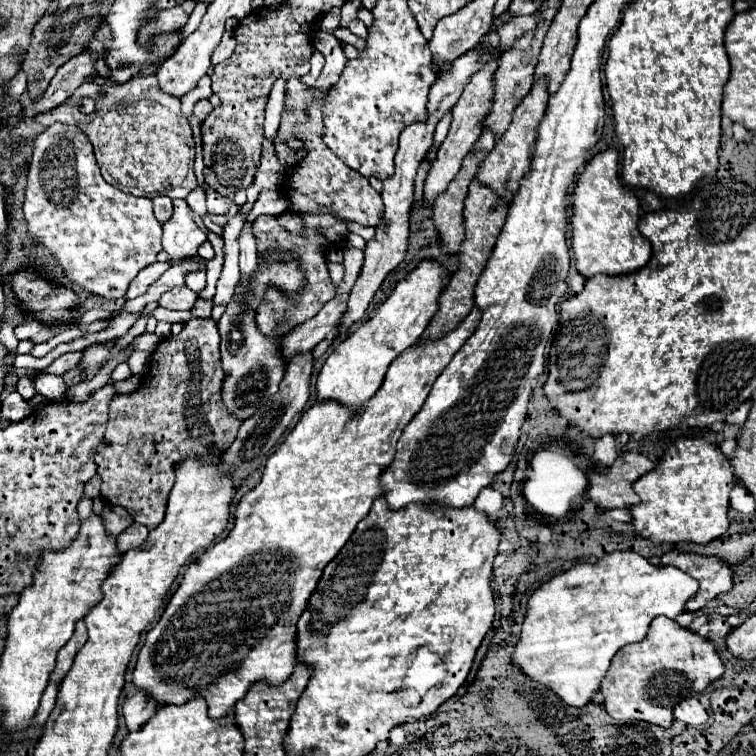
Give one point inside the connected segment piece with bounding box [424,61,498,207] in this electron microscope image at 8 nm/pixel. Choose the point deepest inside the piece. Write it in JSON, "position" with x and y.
{"position":[465,128]}

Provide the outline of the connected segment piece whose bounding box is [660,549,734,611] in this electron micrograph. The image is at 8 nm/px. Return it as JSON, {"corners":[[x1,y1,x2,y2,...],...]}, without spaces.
{"corners":[[672,549,662,555,660,565,674,565,684,569,700,583,700,593,688,601,688,611,702,609,708,601,716,599,720,593,732,589,734,585,734,569,720,557,704,557]]}

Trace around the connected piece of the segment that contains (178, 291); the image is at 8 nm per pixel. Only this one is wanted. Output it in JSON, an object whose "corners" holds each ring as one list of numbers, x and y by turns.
{"corners":[[186,285,174,287,160,297,160,307,164,307,164,309,190,311,194,307,194,303,196,303,196,293,192,289,188,289]]}

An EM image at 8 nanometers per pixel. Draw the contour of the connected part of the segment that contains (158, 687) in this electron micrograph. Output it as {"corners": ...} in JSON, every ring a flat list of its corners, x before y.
{"corners":[[474,307,468,317,442,339,426,341,422,347,404,351,392,361,382,387,364,407,352,411,338,403,316,403,300,417,286,441,268,457,260,483,240,499,234,513,234,529,188,567,164,615,156,627,148,631,134,669,132,683,136,689,152,697,158,707,184,705,192,697,202,695,212,721,220,721,254,683,266,681,278,687,292,675,296,667,296,645,292,645,292,641,296,637,300,611,304,611,308,597,316,589,322,569,338,555,358,521,368,515,374,499,382,495,378,477,392,463,402,429,420,411,440,371,464,345,466,337,474,333,478,319,480,311]]}

